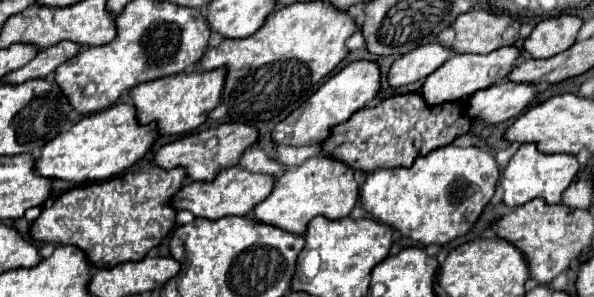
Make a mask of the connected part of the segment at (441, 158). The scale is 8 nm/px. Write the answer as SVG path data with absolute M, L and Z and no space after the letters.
M449 144L415 158L411 168L371 172L359 188L359 204L373 220L395 228L413 242L423 246L447 244L469 232L491 200L497 182L499 168L489 152L477 146L457 148Z

